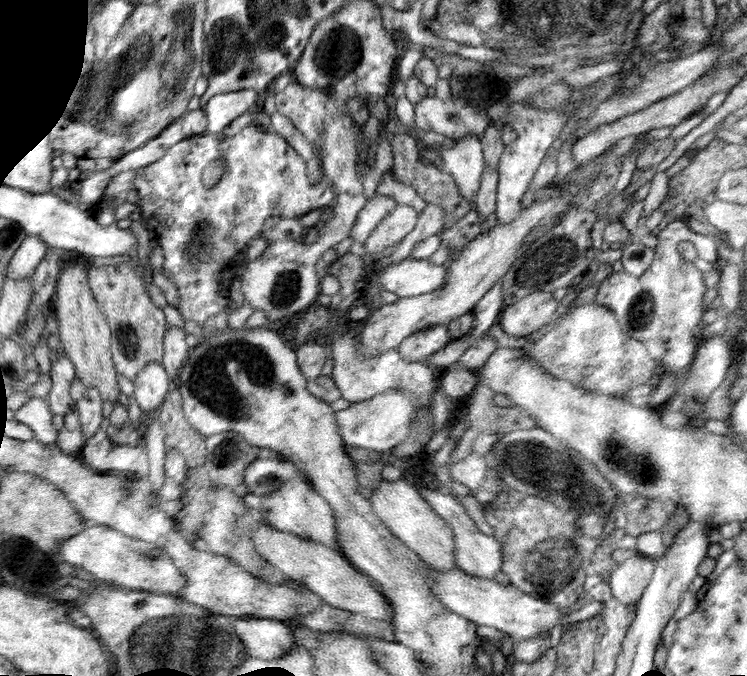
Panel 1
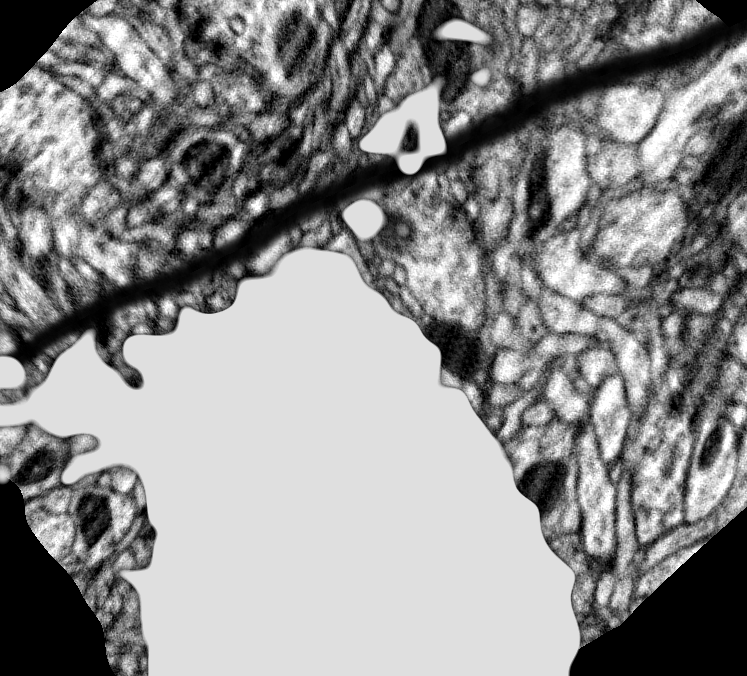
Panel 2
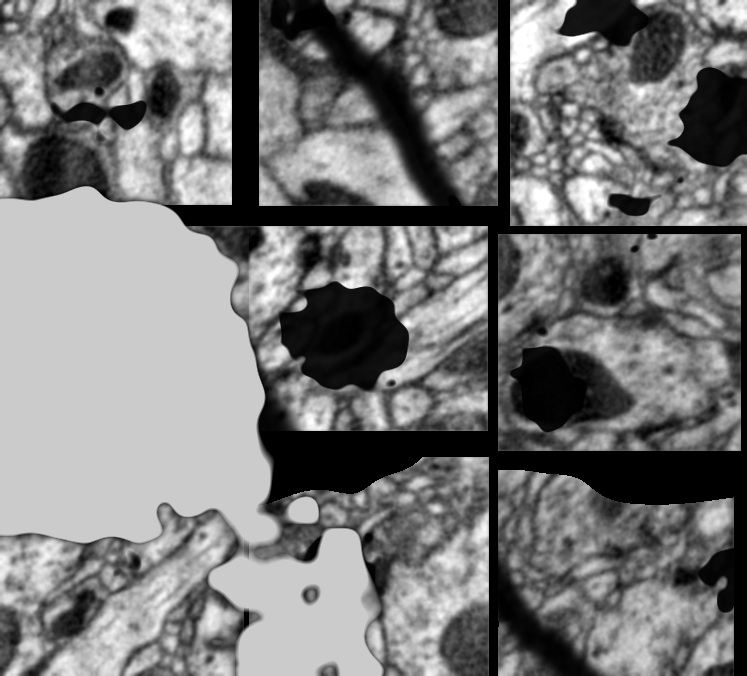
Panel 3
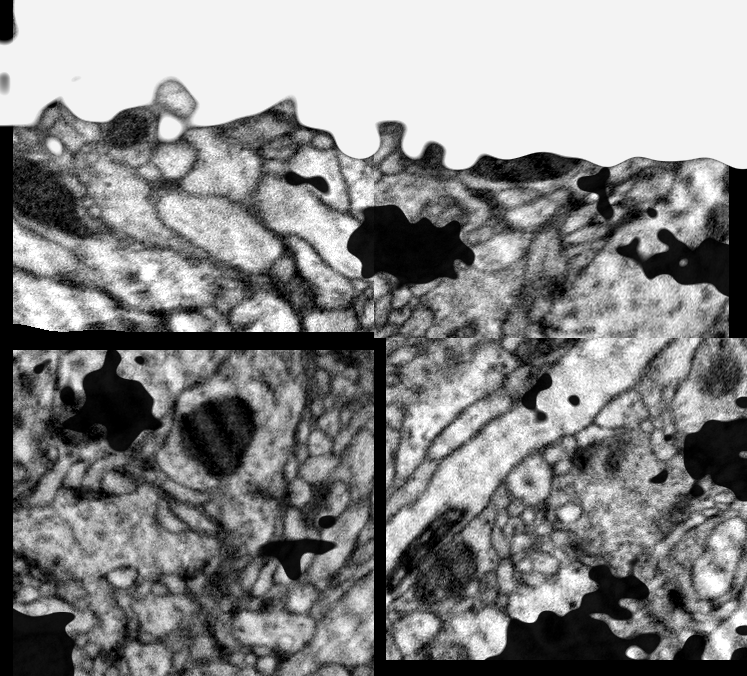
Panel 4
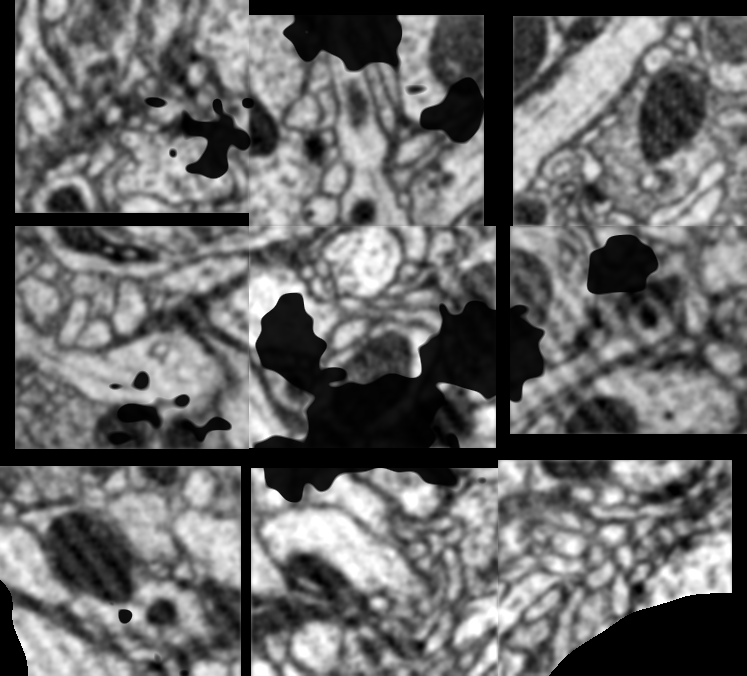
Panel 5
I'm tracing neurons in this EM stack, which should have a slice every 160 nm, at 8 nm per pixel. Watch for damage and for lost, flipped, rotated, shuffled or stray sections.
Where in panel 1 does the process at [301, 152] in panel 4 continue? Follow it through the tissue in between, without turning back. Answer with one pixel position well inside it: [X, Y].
[404, 511]

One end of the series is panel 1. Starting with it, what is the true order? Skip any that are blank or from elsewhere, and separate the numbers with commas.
1, 4, 3, 5, 2

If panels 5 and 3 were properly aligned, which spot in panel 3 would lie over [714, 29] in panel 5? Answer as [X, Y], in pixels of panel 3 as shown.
[199, 625]

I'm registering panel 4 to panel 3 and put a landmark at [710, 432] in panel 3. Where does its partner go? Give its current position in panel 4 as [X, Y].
[661, 179]

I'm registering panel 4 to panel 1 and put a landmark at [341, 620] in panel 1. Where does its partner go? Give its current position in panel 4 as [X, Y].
[262, 301]

